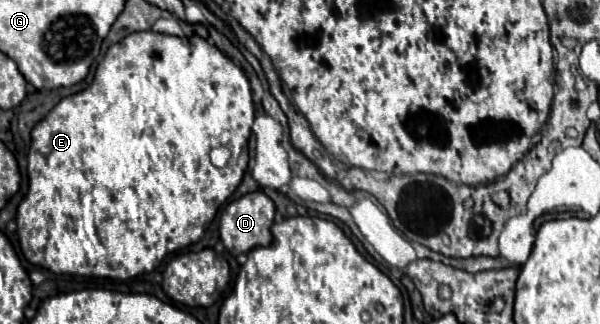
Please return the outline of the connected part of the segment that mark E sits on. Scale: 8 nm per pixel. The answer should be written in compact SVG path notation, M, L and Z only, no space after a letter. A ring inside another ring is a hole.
M153 30L135 32L113 44L103 62L97 66L95 80L87 88L87 92L77 92L63 98L31 132L31 150L29 150L29 192L17 208L17 234L23 256L41 268L47 268L55 274L77 274L77 276L97 276L97 278L113 278L113 280L129 280L143 272L153 272L165 256L199 242L205 234L205 228L215 218L219 206L229 200L229 196L237 190L247 170L249 148L247 140L251 134L251 124L255 120L255 104L253 92L245 72L235 66L219 48L203 40L201 36L179 38L167 36ZM215 146L229 146L233 152L225 170L215 170L209 160L209 152Z

